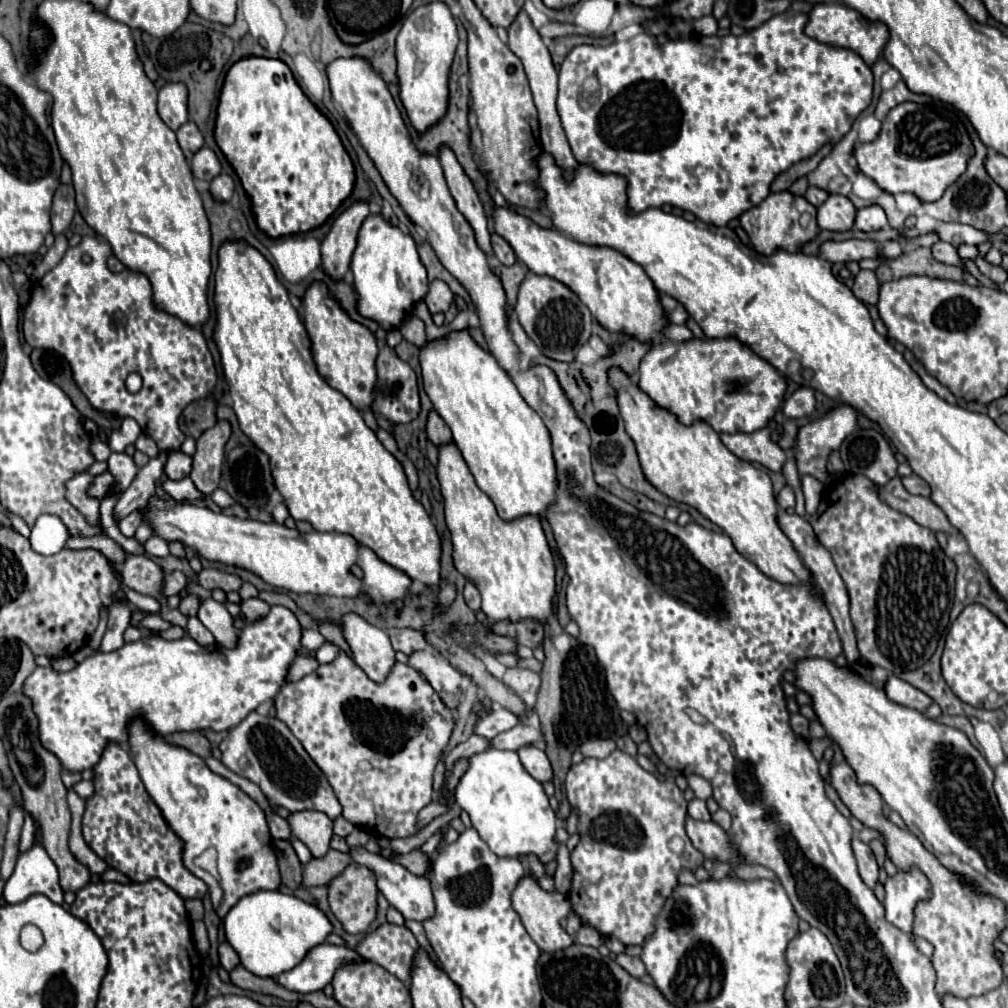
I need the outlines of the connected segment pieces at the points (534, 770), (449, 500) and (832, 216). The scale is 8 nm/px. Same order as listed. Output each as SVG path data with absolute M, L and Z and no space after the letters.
M526 746L518 750L520 762L526 768L526 772L536 778L538 782L546 782L552 780L552 768L550 768L550 760L546 756L546 752L538 750L536 746Z
M454 442L438 446L436 476L444 496L446 524L452 534L454 566L480 590L482 612L496 622L500 622L500 618L536 618L546 622L556 592L556 570L540 520L532 514L502 520L488 494L476 486L474 476Z
M830 194L824 204L818 206L818 226L824 230L844 232L850 230L854 224L856 208L854 204L842 194Z

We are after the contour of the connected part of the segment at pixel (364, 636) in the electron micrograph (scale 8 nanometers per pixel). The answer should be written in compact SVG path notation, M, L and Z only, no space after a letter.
M354 612L342 616L340 628L344 640L352 650L354 662L372 680L384 680L396 662L388 634L378 626L368 624L362 616Z

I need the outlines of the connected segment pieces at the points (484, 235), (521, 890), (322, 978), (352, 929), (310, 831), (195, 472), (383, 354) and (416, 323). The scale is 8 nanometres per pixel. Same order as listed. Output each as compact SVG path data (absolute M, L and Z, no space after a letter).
M442 144L438 148L438 160L440 160L442 168L444 168L444 176L446 176L448 188L450 188L450 192L452 192L456 204L458 204L458 210L466 216L466 220L474 228L474 234L476 234L476 240L478 240L480 248L486 254L492 254L488 218L486 218L486 212L482 208L482 202L480 202L470 178L466 176L464 168L456 160L456 154L448 146Z
M524 876L520 880L520 884L518 884L518 888L514 890L512 904L514 904L514 910L522 918L526 932L530 934L530 938L538 944L538 948L542 952L554 954L556 950L566 950L566 948L570 948L574 944L572 936L568 936L566 930L560 926L560 918L566 918L570 914L570 902L566 900L564 894L560 894L556 890L546 892L530 876Z
M322 942L314 946L300 964L296 964L292 970L282 972L278 976L278 984L282 984L288 990L308 994L322 990L332 978L334 972L346 964L362 962L364 958L348 948L348 946L334 946L328 942Z
M350 862L342 874L330 880L328 906L348 934L360 934L366 932L378 916L378 892L380 890L376 886L376 874L358 862Z
M300 810L288 816L290 832L294 838L302 840L312 856L322 858L330 848L332 838L332 820L318 810Z
M218 420L214 428L206 430L196 440L196 454L192 466L192 482L204 494L212 494L220 484L220 464L224 458L224 446L232 434L228 420Z
M382 346L376 358L376 388L374 388L374 402L372 402L372 412L382 414L388 418L392 424L400 422L412 422L418 412L420 412L420 398L418 398L418 378L416 372L398 358L398 354L390 346Z
M406 316L406 318L402 320L402 324L398 326L398 330L400 330L400 334L402 334L408 342L416 344L418 348L428 342L426 332L424 332L424 322L422 322L420 318L416 318L416 316Z

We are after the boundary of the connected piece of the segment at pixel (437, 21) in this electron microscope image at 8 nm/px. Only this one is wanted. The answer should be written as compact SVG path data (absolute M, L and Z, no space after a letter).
M430 2L418 6L402 24L396 38L400 98L406 114L418 132L436 124L446 112L448 100L448 74L458 46L458 28L450 8L444 2Z

